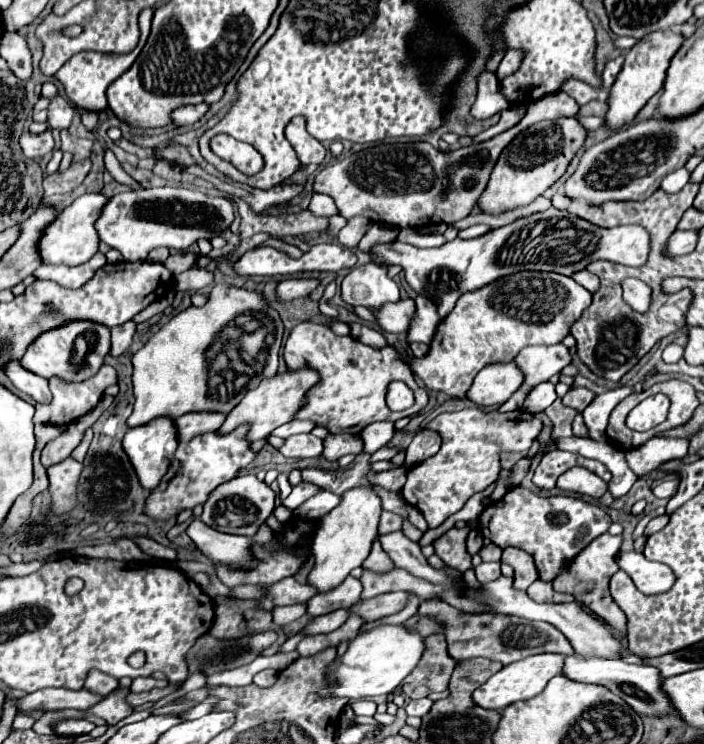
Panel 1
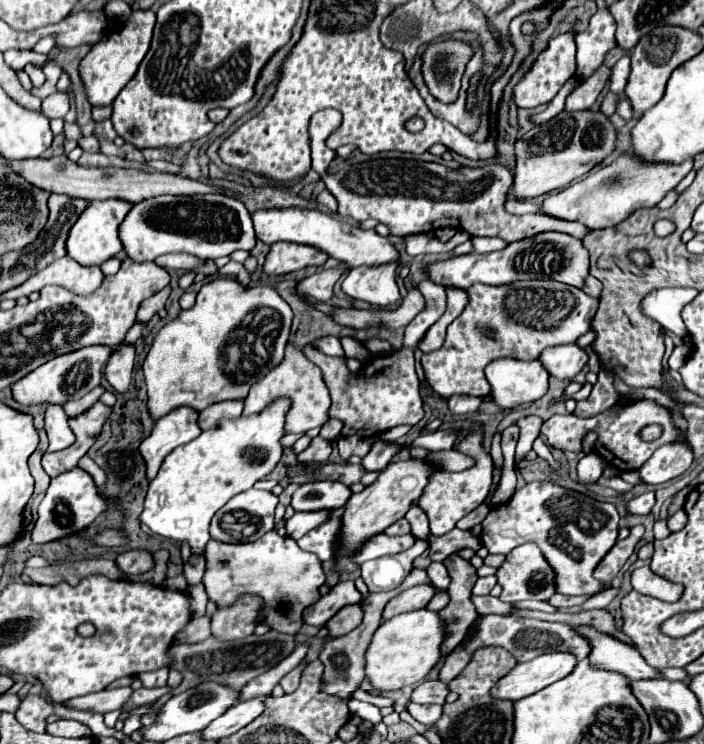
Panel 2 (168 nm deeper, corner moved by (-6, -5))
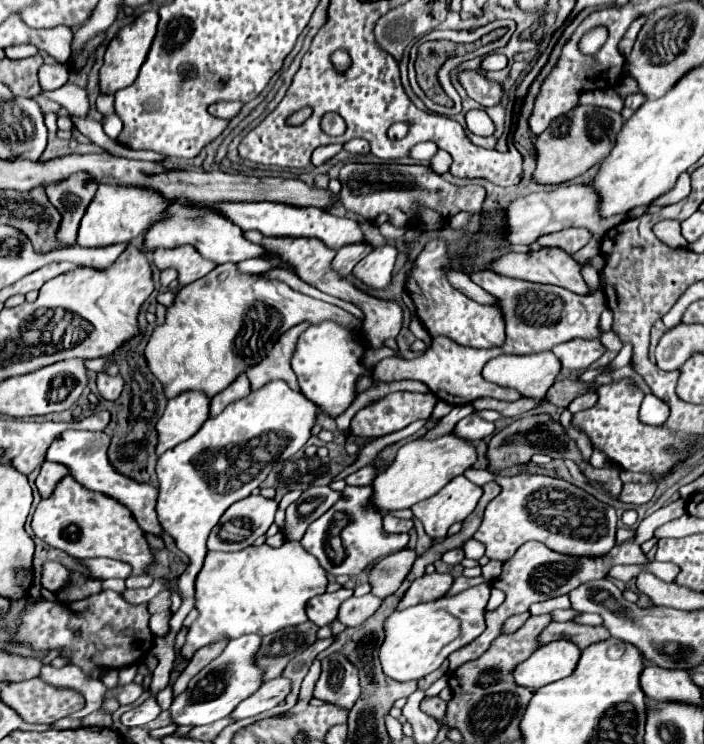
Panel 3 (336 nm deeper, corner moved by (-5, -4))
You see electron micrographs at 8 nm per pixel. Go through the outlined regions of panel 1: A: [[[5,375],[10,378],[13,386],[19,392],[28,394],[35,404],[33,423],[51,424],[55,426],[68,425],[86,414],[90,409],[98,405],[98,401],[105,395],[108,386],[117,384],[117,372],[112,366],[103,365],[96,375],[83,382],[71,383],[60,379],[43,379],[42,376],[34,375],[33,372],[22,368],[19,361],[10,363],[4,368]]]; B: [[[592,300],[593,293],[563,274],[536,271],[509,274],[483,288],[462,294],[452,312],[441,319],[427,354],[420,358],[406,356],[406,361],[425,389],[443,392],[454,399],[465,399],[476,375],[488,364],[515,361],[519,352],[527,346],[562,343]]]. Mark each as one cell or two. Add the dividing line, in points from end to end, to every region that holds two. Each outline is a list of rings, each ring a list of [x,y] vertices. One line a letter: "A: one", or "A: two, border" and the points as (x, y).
A: two, border (49, 381), (48, 389), (52, 397), (51, 400), (46, 403), (37, 403)
B: one

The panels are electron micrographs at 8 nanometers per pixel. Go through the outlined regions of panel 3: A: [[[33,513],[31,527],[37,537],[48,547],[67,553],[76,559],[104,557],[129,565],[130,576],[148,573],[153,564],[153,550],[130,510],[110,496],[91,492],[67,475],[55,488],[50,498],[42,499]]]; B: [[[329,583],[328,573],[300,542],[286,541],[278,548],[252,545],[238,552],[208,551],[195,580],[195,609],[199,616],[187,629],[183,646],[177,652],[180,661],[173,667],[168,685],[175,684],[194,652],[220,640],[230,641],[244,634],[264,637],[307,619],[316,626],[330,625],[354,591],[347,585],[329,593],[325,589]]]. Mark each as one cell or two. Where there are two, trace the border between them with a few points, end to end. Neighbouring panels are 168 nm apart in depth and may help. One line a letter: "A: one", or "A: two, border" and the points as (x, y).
A: one
B: two, border (325, 591), (315, 595), (305, 605), (305, 612), (308, 618)

